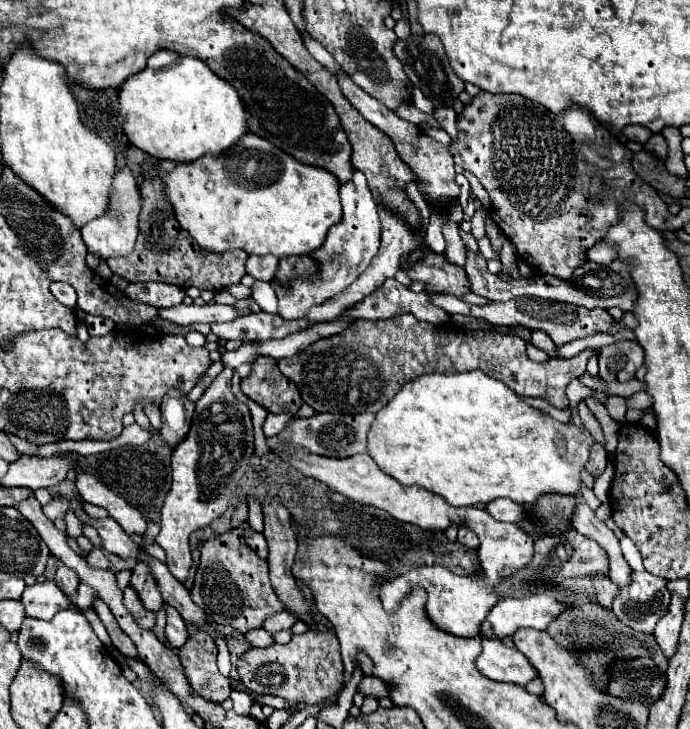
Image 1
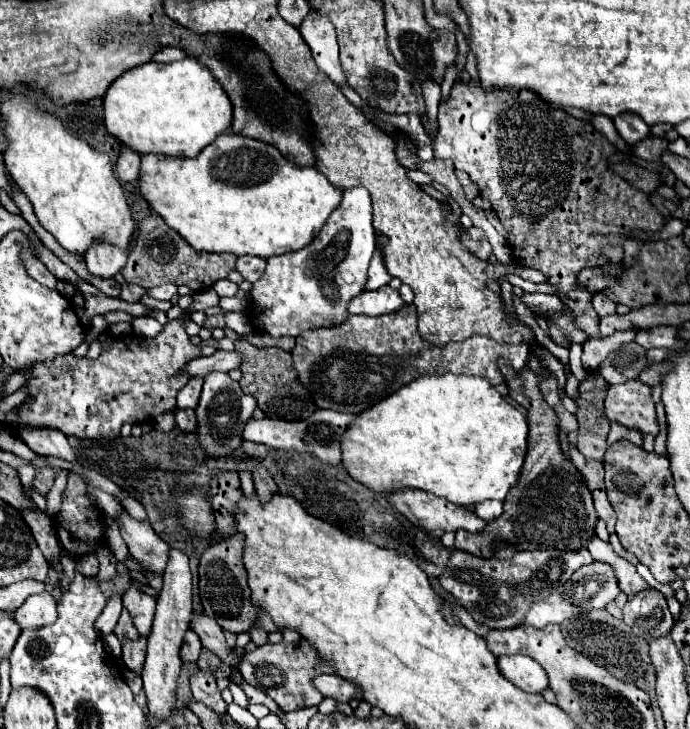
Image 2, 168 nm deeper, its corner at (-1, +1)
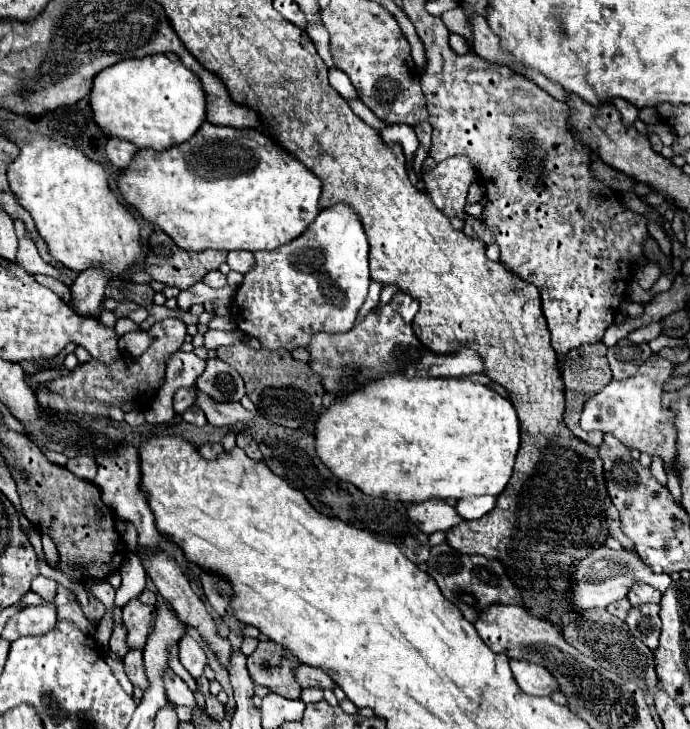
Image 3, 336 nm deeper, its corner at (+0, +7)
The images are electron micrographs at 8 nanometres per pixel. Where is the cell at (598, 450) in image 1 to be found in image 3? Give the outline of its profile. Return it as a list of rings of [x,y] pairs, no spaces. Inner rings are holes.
[[[588,344],[588,346],[578,346],[576,350],[570,350],[564,358],[564,386],[566,386],[566,412],[564,412],[564,422],[570,428],[570,432],[580,438],[582,442],[590,444],[590,446],[600,446],[604,434],[600,432],[584,432],[578,424],[584,402],[588,402],[588,398],[592,398],[594,394],[598,394],[610,380],[612,380],[612,372],[606,360],[606,346],[604,344]]]

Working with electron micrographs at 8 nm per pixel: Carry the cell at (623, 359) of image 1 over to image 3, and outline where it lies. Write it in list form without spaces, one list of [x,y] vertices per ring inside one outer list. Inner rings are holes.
[[[628,338],[620,340],[616,346],[608,348],[608,362],[612,368],[612,374],[616,380],[630,378],[652,354],[650,346],[644,344],[634,344]]]

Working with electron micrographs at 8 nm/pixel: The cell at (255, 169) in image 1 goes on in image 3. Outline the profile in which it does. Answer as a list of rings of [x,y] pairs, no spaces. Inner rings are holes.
[[[204,122],[194,138],[168,150],[138,150],[118,180],[120,194],[148,222],[160,226],[180,248],[212,250],[274,250],[298,238],[320,214],[322,182],[300,160],[282,150],[260,130],[238,130]]]

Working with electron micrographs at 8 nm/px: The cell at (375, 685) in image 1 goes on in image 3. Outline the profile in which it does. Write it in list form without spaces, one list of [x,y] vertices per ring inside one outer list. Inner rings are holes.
[[[306,664],[298,666],[296,668],[296,680],[300,682],[302,688],[320,688],[320,690],[334,690],[334,680],[324,672],[324,670],[318,670],[318,668],[310,668]]]

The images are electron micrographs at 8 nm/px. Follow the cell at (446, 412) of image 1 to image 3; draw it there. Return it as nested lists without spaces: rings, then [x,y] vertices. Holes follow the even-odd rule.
[[[386,376],[376,382],[368,382],[362,390],[356,390],[348,394],[344,400],[336,400],[330,404],[330,408],[324,410],[324,414],[316,422],[316,452],[320,460],[336,474],[340,480],[346,480],[360,488],[368,496],[384,496],[388,500],[400,500],[400,502],[424,502],[428,498],[464,498],[464,496],[498,496],[506,488],[510,476],[514,458],[520,448],[520,422],[516,408],[508,398],[502,398],[492,388],[462,380],[462,378],[404,378],[404,376]]]

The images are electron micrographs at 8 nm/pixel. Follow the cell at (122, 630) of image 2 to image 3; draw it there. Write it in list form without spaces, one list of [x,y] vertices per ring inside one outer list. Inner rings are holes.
[[[116,624],[112,638],[110,638],[110,650],[116,652],[120,658],[124,658],[124,654],[128,652],[128,644],[126,644],[126,630],[124,624]]]

